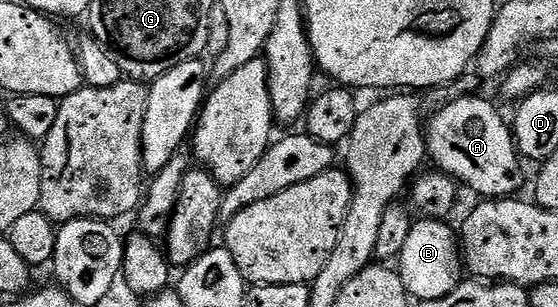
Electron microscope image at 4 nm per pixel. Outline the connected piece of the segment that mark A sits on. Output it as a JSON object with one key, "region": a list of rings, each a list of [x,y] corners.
{"region":[[[458,94],[450,100],[434,117],[429,117],[425,125],[426,155],[429,163],[439,172],[446,173],[451,180],[457,182],[463,189],[471,188],[478,198],[510,198],[522,184],[523,161],[514,145],[514,133],[511,125],[498,113],[498,108],[490,100],[485,100],[479,94]]]}

